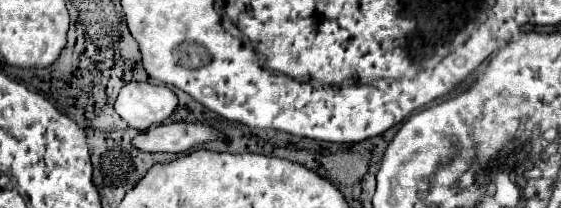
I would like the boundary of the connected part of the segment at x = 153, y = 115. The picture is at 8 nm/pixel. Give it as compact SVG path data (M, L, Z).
M127 83L115 101L115 111L133 129L145 131L163 123L177 109L177 95L165 85Z

